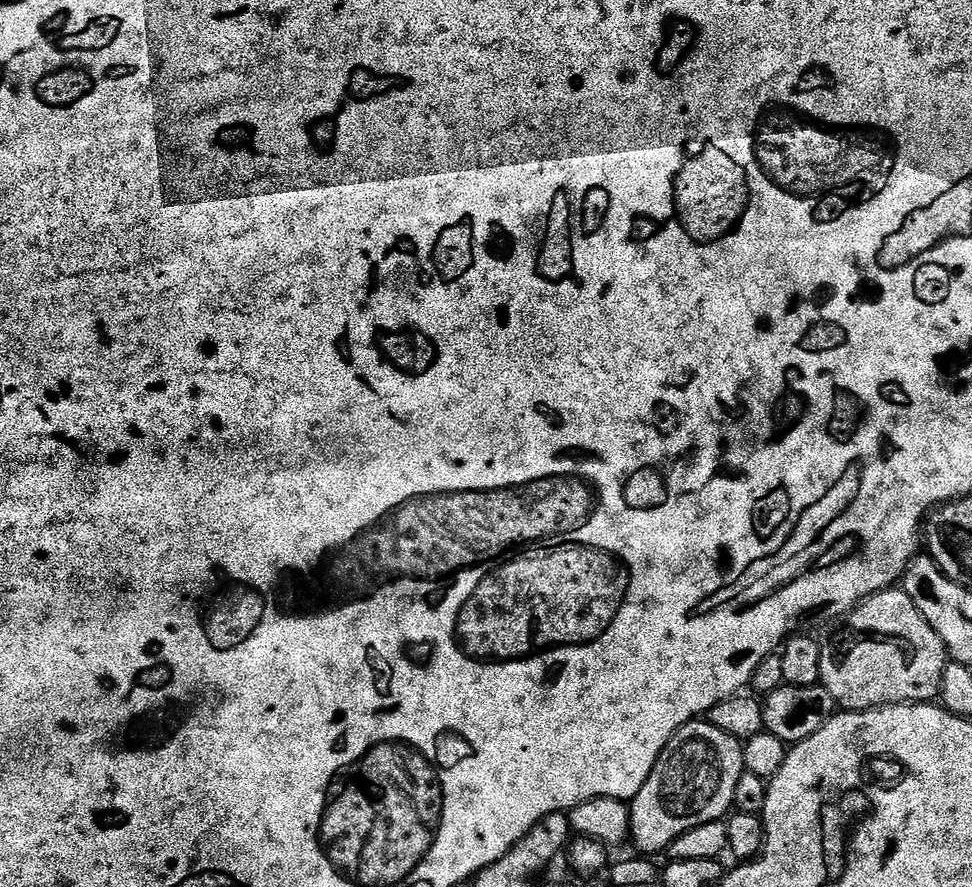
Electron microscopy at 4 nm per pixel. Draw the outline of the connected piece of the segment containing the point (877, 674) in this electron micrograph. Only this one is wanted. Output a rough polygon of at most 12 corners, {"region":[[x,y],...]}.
{"region":[[899,587],[820,640],[845,712],[926,704],[950,663]]}

